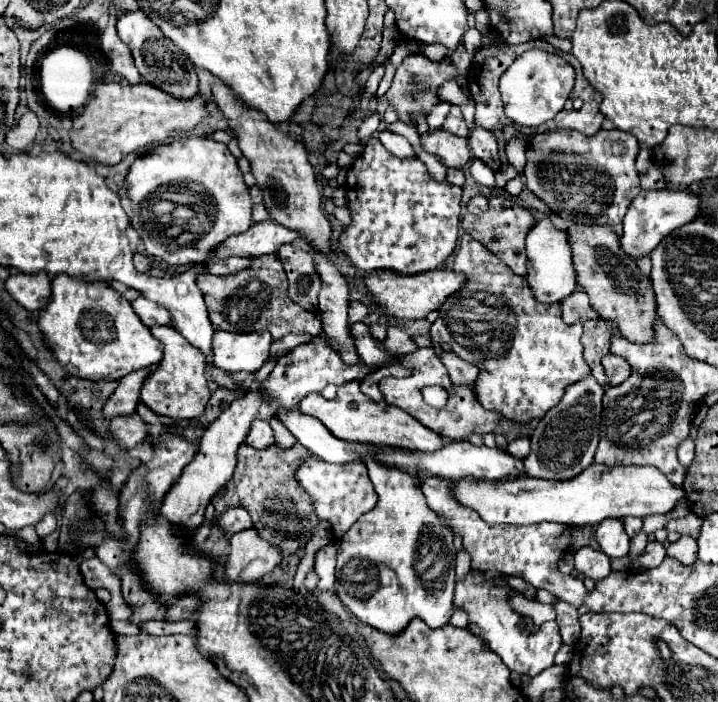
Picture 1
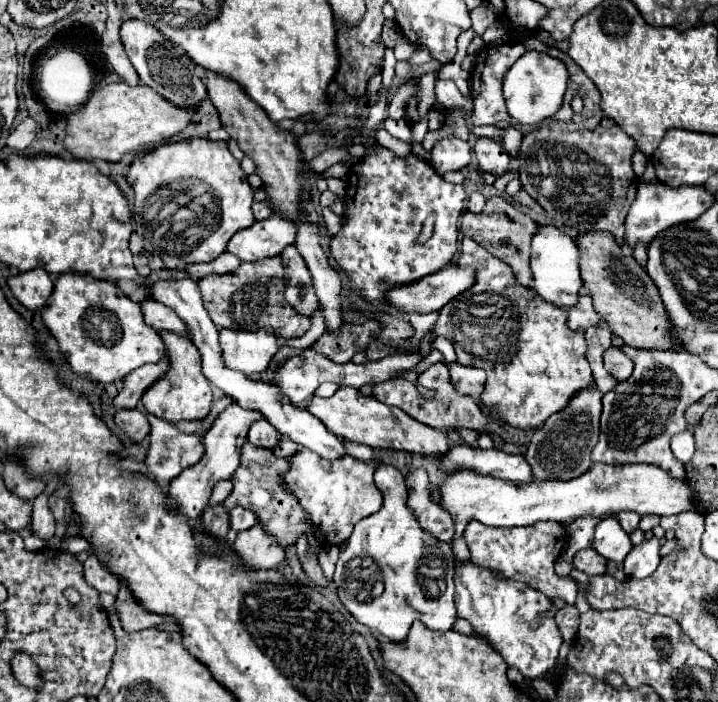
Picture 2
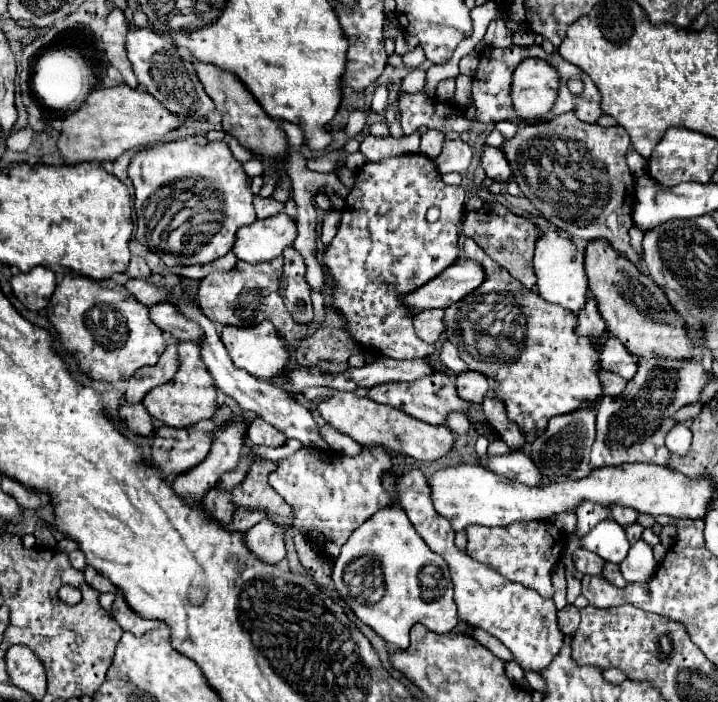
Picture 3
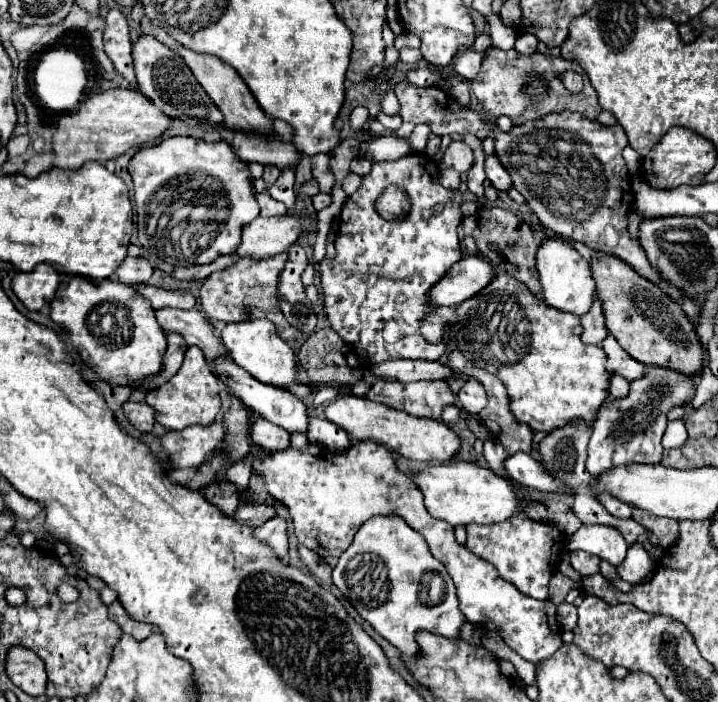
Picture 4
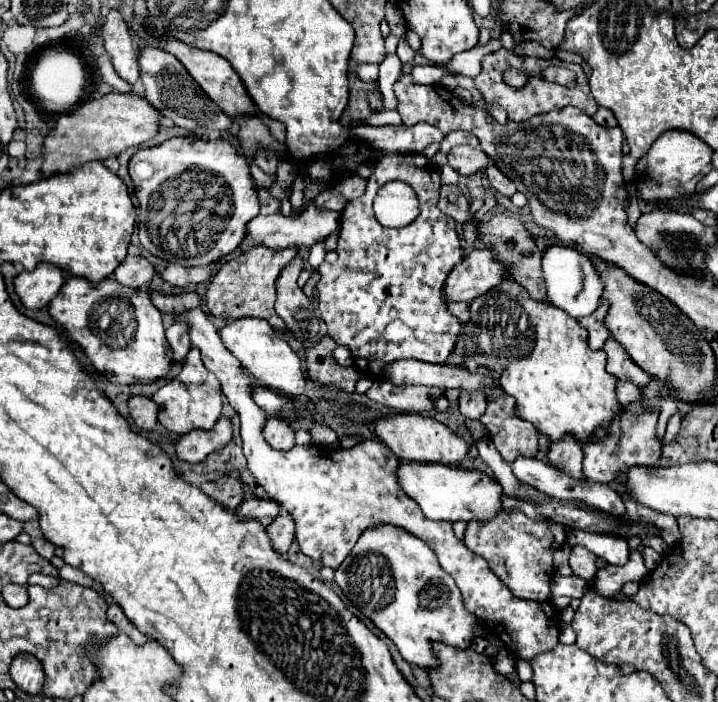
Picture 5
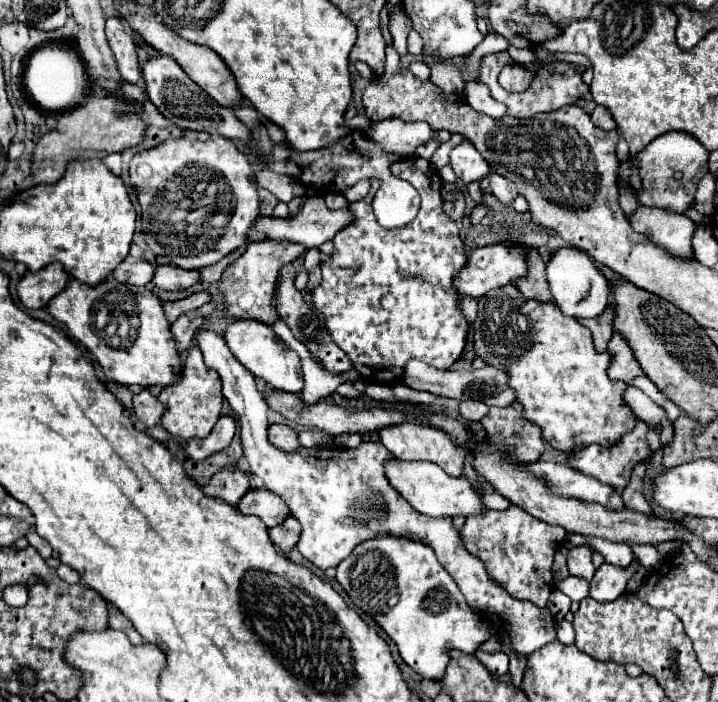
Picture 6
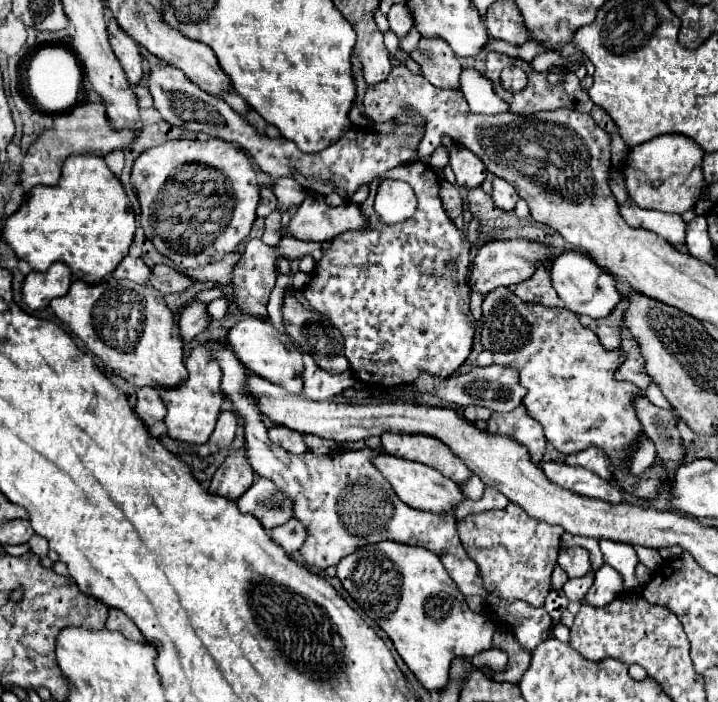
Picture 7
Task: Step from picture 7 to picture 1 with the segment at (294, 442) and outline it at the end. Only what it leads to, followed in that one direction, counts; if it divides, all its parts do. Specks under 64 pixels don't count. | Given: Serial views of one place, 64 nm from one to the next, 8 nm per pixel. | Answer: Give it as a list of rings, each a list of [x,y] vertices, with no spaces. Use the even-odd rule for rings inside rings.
[[[252,422],[252,428],[248,432],[248,440],[246,444],[252,444],[254,448],[266,448],[268,444],[274,442],[274,434],[272,434],[272,428],[268,422]]]

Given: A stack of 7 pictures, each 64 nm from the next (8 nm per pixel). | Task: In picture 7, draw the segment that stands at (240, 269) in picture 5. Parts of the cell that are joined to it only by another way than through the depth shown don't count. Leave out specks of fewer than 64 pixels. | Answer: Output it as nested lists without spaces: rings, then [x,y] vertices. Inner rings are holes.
[[[282,236],[282,240],[278,242],[278,246],[268,246],[262,240],[250,240],[246,244],[246,250],[240,258],[240,262],[234,266],[232,270],[232,296],[234,296],[234,304],[250,316],[258,316],[258,318],[268,318],[266,312],[266,304],[270,298],[270,292],[276,284],[276,260],[278,258],[286,258],[286,260],[294,260],[300,258],[300,254],[312,254],[316,248],[320,248],[320,244],[306,244],[302,240],[296,240],[292,236]]]

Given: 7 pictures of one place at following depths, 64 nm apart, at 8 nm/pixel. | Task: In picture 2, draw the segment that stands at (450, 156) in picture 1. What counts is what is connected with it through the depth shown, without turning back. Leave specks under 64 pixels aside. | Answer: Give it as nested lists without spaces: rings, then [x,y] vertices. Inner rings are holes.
[[[456,136],[442,138],[432,148],[432,166],[440,174],[446,174],[450,170],[462,170],[470,164],[470,160],[472,160],[470,144]]]

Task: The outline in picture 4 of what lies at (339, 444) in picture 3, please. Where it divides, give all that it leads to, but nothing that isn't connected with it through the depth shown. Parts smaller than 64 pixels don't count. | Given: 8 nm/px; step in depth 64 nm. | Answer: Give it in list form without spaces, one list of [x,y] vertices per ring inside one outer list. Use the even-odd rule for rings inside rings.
[[[310,418],[310,432],[308,432],[308,440],[314,444],[320,444],[328,450],[334,450],[338,454],[344,454],[350,450],[352,442],[348,438],[348,434],[344,434],[342,428],[334,426],[328,420],[320,420],[320,418]]]

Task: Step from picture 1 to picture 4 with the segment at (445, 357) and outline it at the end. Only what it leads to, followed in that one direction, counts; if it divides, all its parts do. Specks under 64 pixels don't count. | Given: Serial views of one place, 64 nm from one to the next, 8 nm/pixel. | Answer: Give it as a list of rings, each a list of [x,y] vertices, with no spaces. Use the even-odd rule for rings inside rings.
[[[468,378],[458,392],[458,400],[462,404],[462,410],[470,414],[478,414],[486,404],[486,390],[482,382],[478,382],[476,378]]]

